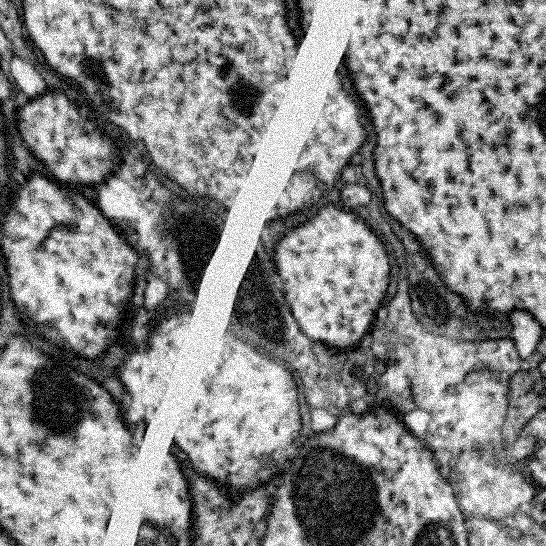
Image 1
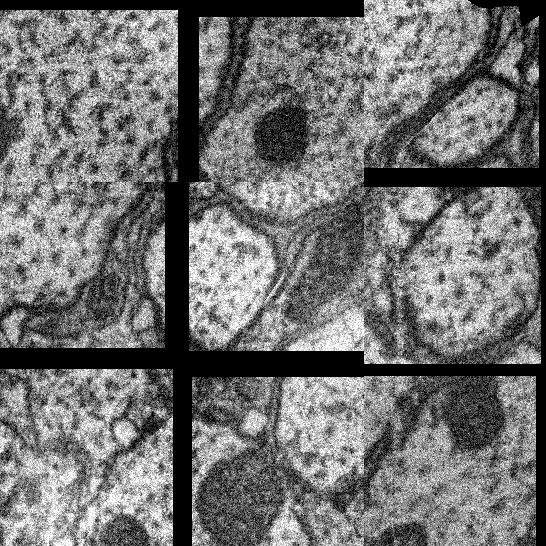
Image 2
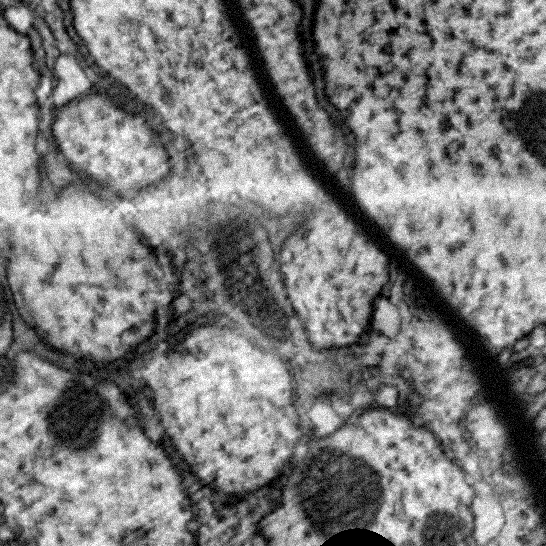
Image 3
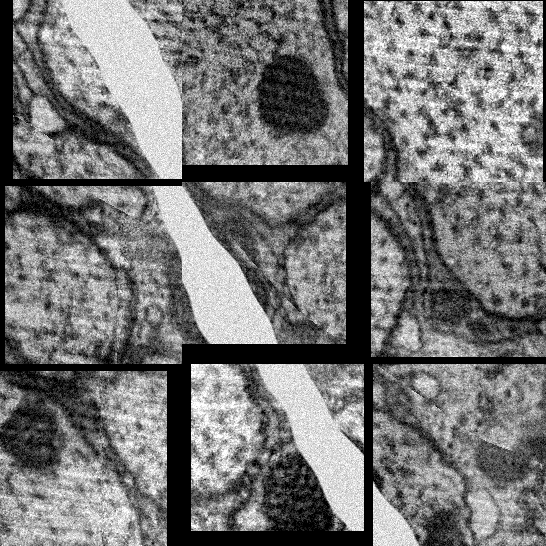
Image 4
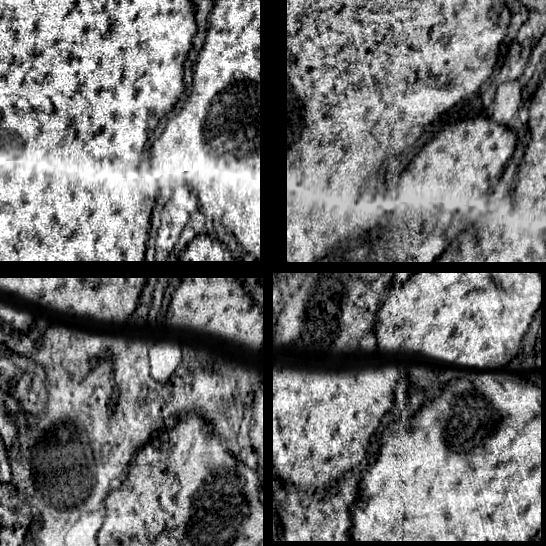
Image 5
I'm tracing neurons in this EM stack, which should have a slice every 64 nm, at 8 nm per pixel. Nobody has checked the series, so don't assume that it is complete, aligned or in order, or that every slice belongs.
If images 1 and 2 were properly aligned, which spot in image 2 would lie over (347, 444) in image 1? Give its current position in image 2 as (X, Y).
(228, 440)

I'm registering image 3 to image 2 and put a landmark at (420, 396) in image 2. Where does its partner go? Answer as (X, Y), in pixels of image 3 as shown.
(131, 388)

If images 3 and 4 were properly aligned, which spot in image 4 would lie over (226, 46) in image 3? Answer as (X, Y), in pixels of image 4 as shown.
(216, 40)

